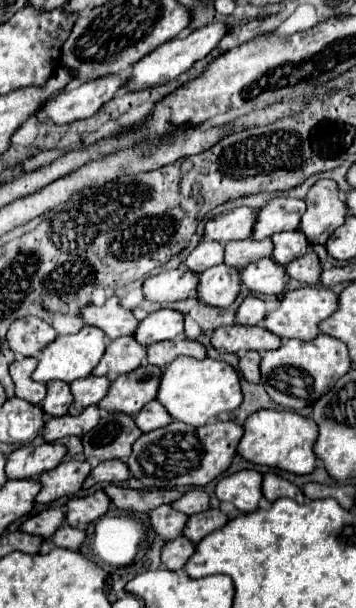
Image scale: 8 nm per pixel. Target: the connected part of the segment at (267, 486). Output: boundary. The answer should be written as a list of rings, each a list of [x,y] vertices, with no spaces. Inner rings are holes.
[[[264,474],[262,494],[264,494],[264,498],[268,502],[274,502],[274,500],[278,500],[282,496],[294,498],[298,504],[306,502],[306,498],[304,498],[304,494],[302,494],[300,488],[296,488],[292,482],[288,482],[288,480],[284,480],[284,478],[276,476],[276,474]]]

